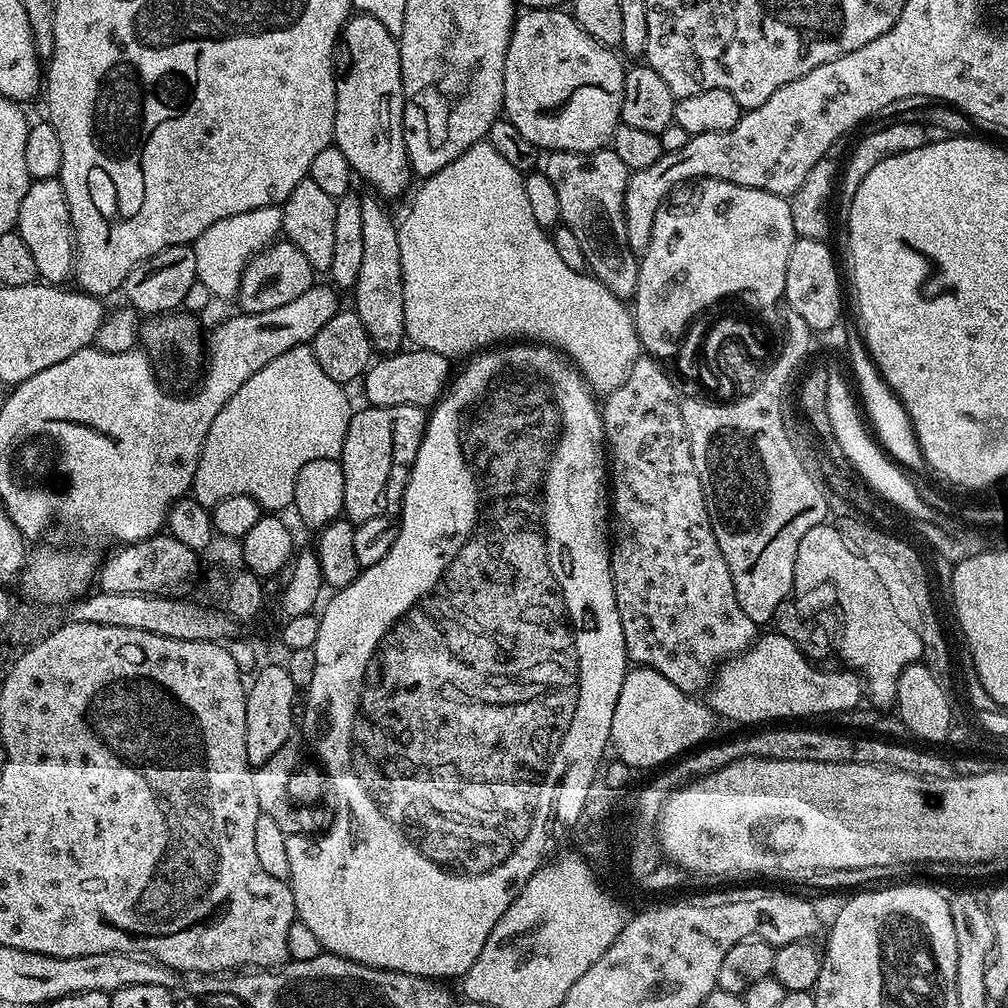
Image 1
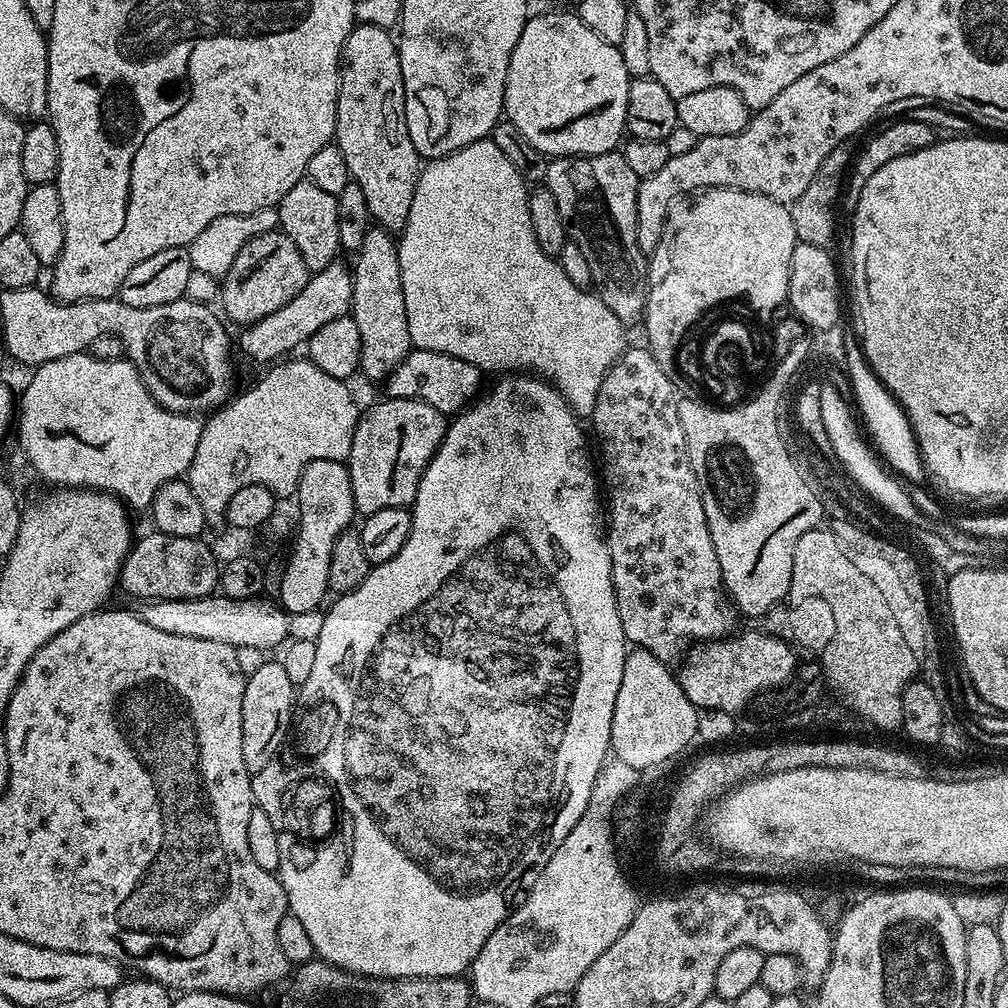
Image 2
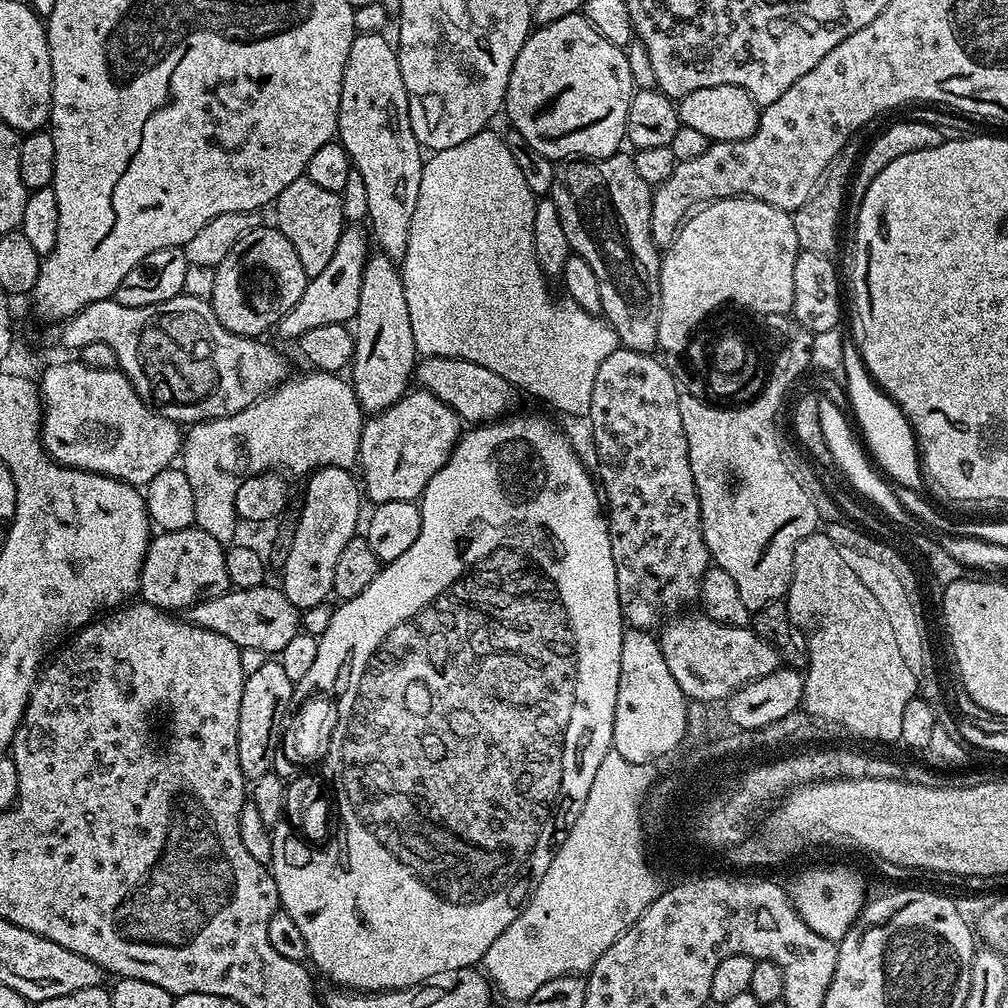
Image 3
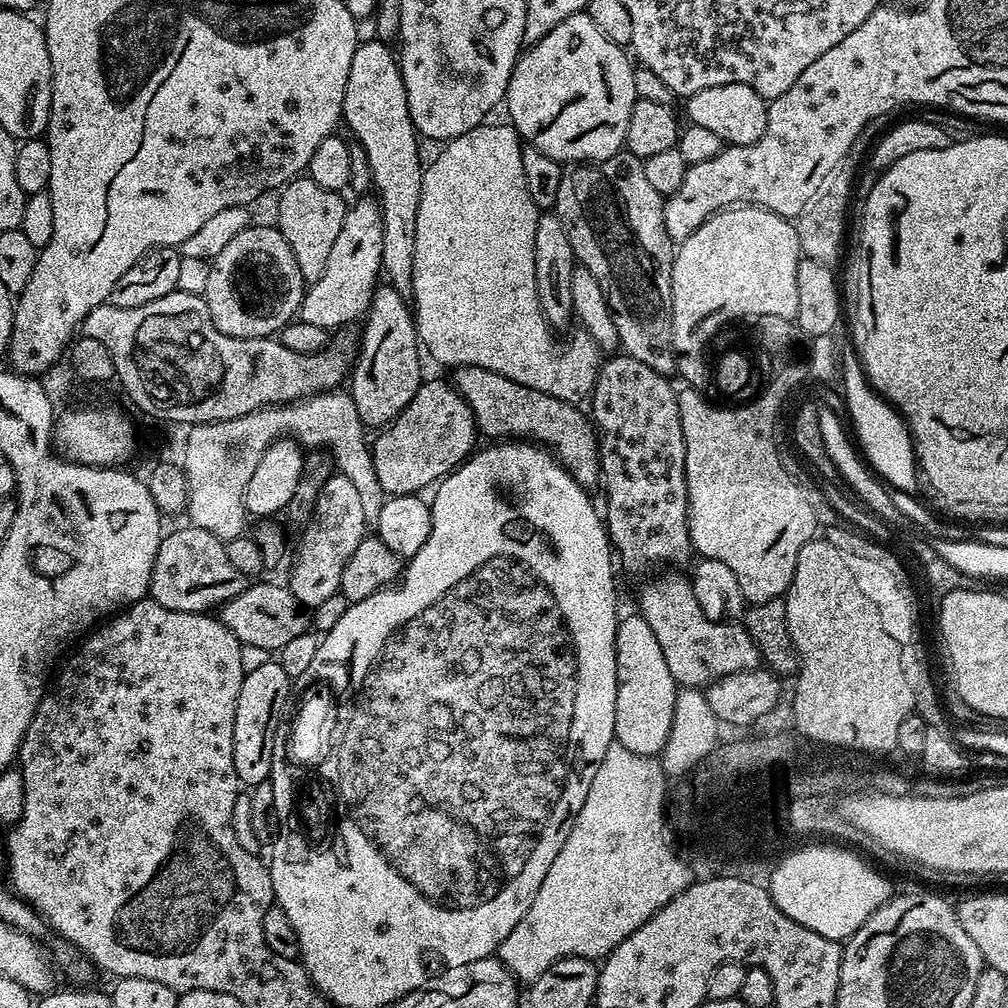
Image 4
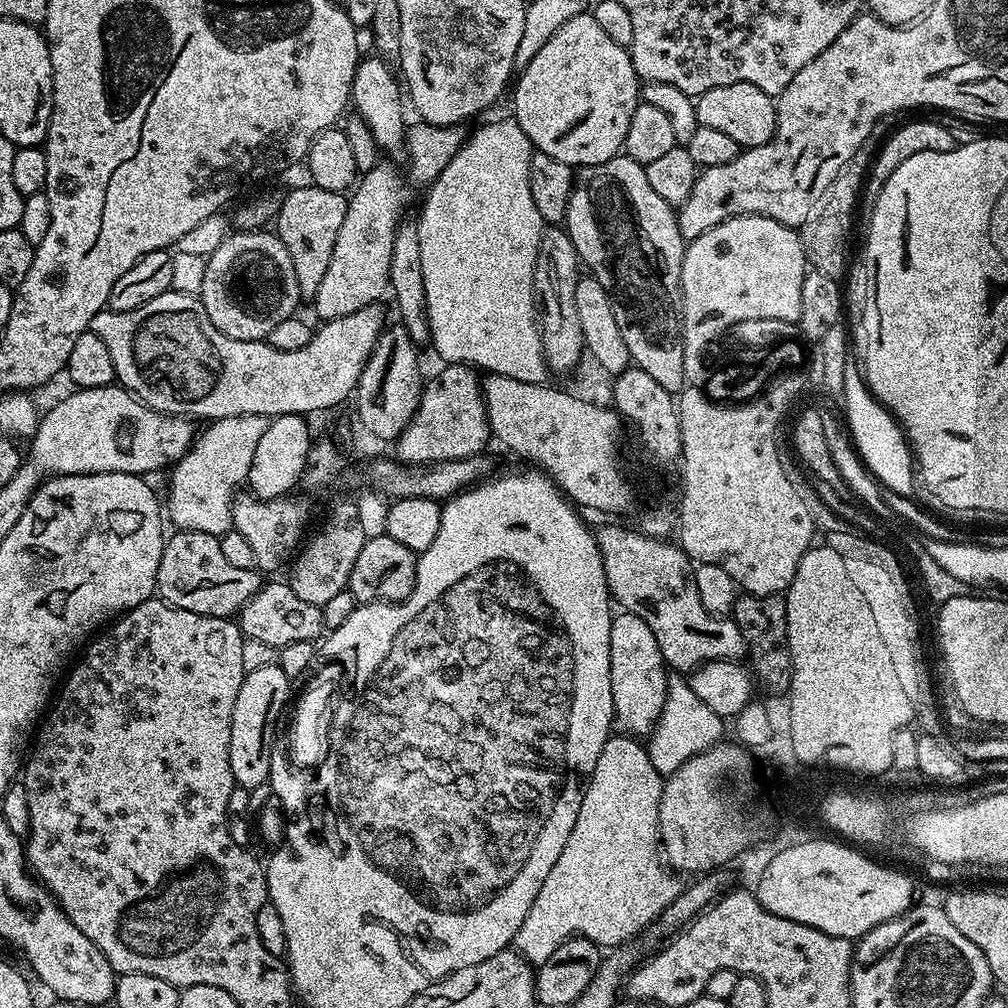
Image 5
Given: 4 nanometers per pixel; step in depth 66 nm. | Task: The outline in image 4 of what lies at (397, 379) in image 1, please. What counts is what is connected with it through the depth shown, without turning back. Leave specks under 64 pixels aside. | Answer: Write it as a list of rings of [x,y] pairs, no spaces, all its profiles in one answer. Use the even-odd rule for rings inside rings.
[[[466,366],[455,369],[450,376],[451,383],[462,399],[470,406],[476,419],[477,429],[488,438],[515,438],[535,442],[548,449],[564,469],[580,484],[591,486],[601,479],[600,450],[598,433],[589,417],[584,416],[575,404],[567,404],[558,398],[550,398],[550,394],[542,394],[538,390],[530,390],[530,386],[518,386],[518,382],[510,382],[510,378],[502,378],[502,374],[494,374],[494,370],[482,370],[482,366]]]

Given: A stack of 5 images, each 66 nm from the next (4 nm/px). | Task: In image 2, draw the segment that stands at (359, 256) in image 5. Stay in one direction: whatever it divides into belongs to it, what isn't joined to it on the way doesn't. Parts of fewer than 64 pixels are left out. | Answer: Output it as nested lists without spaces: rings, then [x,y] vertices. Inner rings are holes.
[[[337,262],[326,266],[326,270],[311,273],[306,286],[302,286],[300,293],[290,302],[286,302],[286,306],[274,310],[274,314],[266,314],[266,318],[258,322],[247,325],[241,331],[244,333],[240,336],[240,344],[238,340],[239,351],[241,348],[250,359],[267,365],[277,358],[295,353],[292,351],[299,344],[300,347],[307,345],[310,337],[318,334],[318,330],[322,330],[326,322],[334,322],[334,318],[349,315],[352,307],[352,274],[347,267],[343,268],[342,264]]]

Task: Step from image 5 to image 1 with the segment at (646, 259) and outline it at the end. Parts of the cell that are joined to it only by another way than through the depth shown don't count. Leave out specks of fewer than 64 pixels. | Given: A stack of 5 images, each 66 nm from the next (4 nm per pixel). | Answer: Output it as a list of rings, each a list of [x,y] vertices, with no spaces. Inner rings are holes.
[[[608,146],[593,152],[549,151],[542,170],[558,194],[560,224],[569,228],[574,239],[582,245],[587,271],[618,299],[631,301],[638,286],[640,262],[626,238],[624,199],[630,175],[626,162]]]

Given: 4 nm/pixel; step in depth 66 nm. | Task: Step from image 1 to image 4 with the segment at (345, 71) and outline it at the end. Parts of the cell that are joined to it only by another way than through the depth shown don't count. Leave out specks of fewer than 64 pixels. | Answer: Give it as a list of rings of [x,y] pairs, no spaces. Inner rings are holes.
[[[374,39],[365,44],[357,43],[354,62],[350,62],[350,78],[346,82],[343,123],[352,131],[351,139],[366,150],[366,162],[370,164],[372,188],[380,206],[382,222],[382,276],[398,294],[405,298],[412,295],[414,278],[414,238],[418,234],[418,202],[422,198],[424,168],[420,164],[420,148],[416,145],[418,133],[410,118],[408,95],[404,75],[400,73],[397,57],[387,43]]]

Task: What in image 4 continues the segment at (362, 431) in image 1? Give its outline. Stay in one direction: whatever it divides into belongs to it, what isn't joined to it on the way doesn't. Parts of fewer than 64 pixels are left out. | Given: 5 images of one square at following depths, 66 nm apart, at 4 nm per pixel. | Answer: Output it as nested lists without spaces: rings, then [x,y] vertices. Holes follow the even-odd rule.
[[[425,379],[414,398],[410,398],[406,410],[402,410],[402,414],[383,430],[377,431],[376,441],[371,441],[374,470],[388,496],[423,493],[427,484],[435,485],[460,467],[477,447],[478,429],[474,414],[455,387],[444,380]]]

